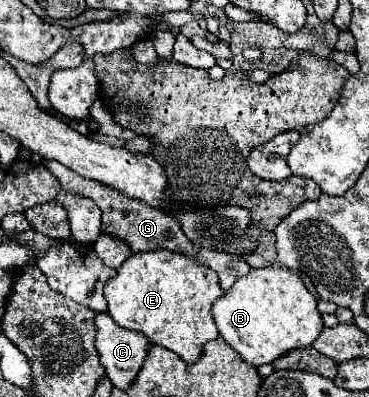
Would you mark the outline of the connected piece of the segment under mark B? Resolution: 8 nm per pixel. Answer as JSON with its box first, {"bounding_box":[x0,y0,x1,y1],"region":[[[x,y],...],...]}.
{"bounding_box":[212,266,324,366],"region":[[[280,266],[252,268],[214,302],[212,314],[220,336],[252,366],[272,364],[294,348],[312,346],[324,328],[316,298],[306,290],[300,276]]]}

